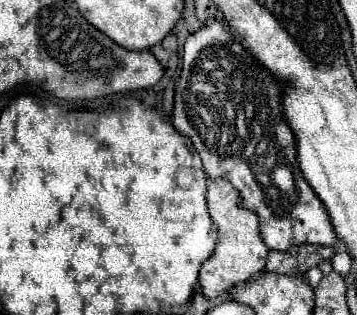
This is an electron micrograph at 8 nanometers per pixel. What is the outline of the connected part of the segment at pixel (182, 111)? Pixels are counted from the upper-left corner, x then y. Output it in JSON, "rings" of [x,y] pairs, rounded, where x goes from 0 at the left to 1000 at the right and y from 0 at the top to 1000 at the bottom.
{"rings":[[[622,63],[577,76],[555,102],[532,108],[515,140],[510,190],[515,203],[504,260],[493,273],[482,387],[504,425],[538,444],[549,483],[571,514],[577,552],[588,565],[622,559],[655,584],[655,597],[678,622],[678,648],[728,686],[728,743],[756,794],[807,794],[812,781],[852,768],[941,781],[947,756],[936,743],[924,692],[835,533],[824,425],[796,381],[784,337],[784,273],[756,241],[756,229],[734,216],[734,203],[723,203],[711,184],[695,184],[678,146],[655,127],[655,108],[622,83]]]}

